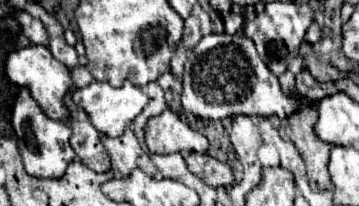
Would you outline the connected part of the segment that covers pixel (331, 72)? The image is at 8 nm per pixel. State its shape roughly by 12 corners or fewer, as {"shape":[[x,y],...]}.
{"shape":[[309,43],[299,53],[307,71],[317,81],[337,81],[343,75],[317,59]]}

